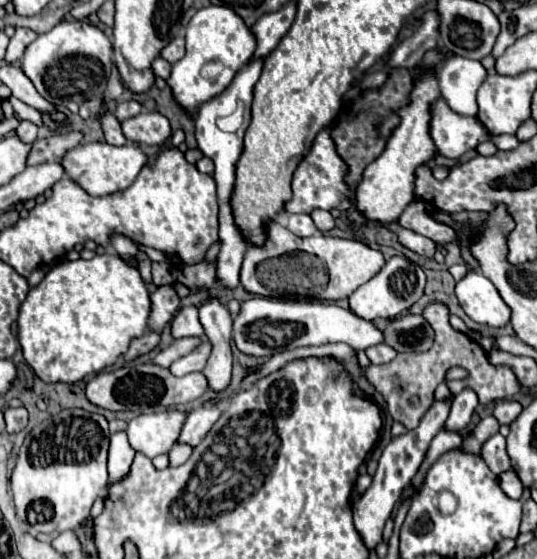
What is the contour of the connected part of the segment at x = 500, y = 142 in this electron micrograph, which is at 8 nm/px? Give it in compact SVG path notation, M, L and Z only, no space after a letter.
M492 134L490 142L498 148L498 150L512 150L518 144L518 138L512 134Z

